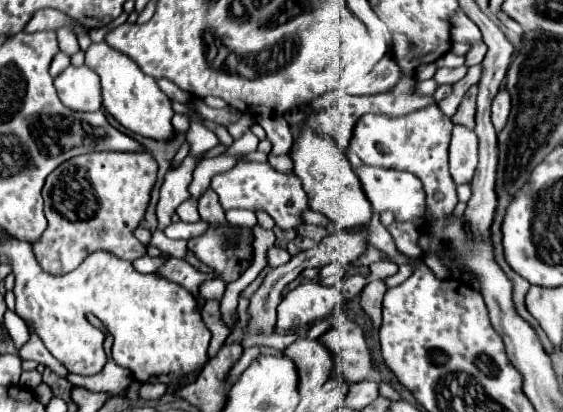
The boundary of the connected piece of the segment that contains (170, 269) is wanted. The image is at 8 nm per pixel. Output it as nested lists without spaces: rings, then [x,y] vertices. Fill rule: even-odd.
[[[170,257],[168,263],[164,263],[164,265],[160,267],[158,273],[164,275],[166,279],[176,281],[176,283],[180,283],[182,287],[186,287],[196,299],[200,297],[198,287],[200,287],[204,281],[214,279],[214,273],[200,273],[200,271],[194,269],[190,263],[186,263],[184,259],[174,259],[174,257]]]

